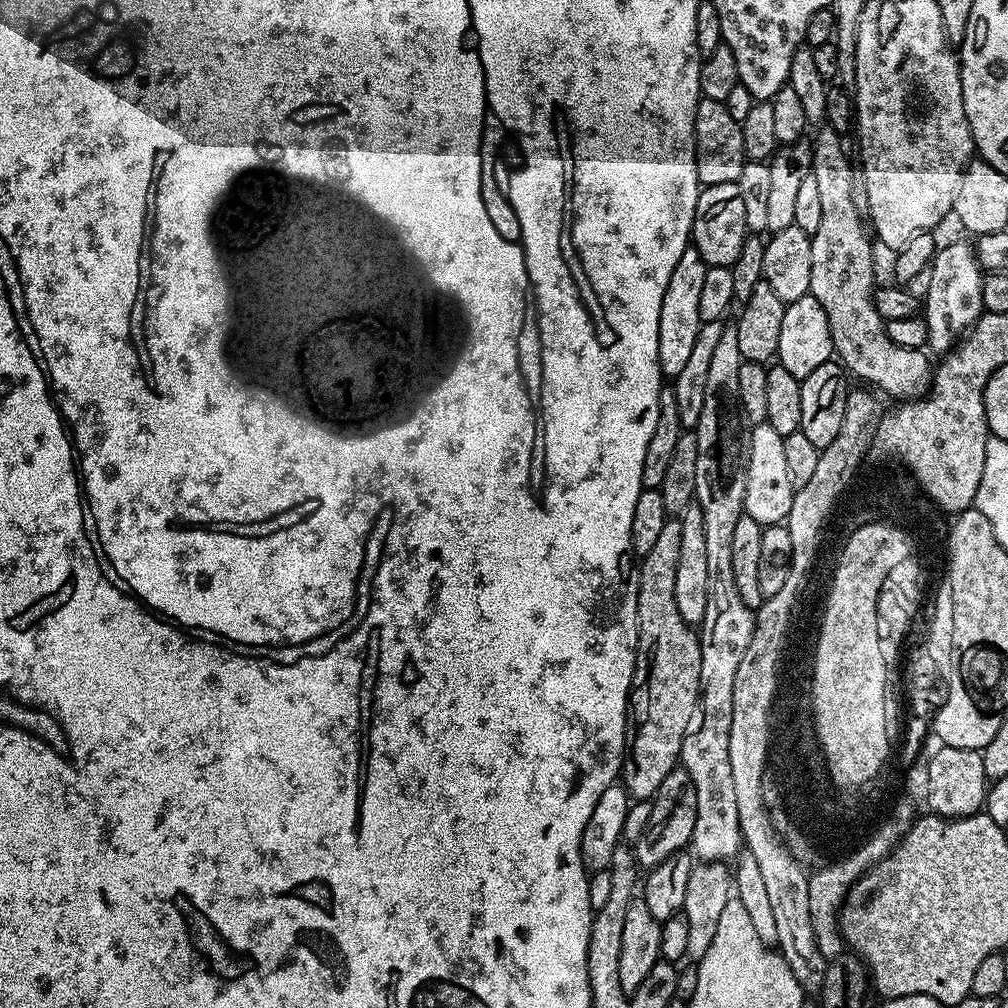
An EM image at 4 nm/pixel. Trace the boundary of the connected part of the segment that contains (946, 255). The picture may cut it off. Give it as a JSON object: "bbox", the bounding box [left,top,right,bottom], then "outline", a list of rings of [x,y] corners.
{"bbox":[922,240,984,354],"outline":[[[956,240],[939,249],[930,265],[930,290],[922,301],[922,319],[928,327],[927,347],[937,354],[952,351],[968,329],[984,312],[982,282],[984,276],[971,243]]]}

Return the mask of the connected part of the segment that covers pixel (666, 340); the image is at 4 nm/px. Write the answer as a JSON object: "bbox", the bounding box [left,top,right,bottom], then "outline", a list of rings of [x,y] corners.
{"bbox":[658,246,707,378],"outline":[[[690,246],[682,258],[678,258],[678,266],[674,266],[674,274],[670,274],[670,286],[666,286],[666,294],[662,294],[662,310],[658,314],[658,362],[665,377],[675,378],[686,367],[694,342],[698,339],[702,323],[698,318],[698,301],[707,269],[702,254]]]}

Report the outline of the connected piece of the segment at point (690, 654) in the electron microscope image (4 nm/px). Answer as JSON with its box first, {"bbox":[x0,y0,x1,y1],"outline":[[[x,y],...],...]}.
{"bbox":[622,518,700,801],"outline":[[[669,518],[650,554],[643,556],[638,564],[638,642],[630,693],[630,724],[634,731],[622,765],[622,783],[633,801],[651,801],[658,786],[662,786],[662,778],[677,767],[680,747],[693,727],[700,702],[700,638],[697,629],[678,614],[678,605],[674,602],[674,577],[681,542],[680,521]]]}

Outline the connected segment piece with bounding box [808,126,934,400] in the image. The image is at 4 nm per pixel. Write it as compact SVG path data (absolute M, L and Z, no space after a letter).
M827 126L817 132L820 133L816 140L811 141L811 176L818 186L822 218L818 230L814 230L811 237L809 293L818 298L822 310L826 310L832 335L832 351L853 377L856 375L858 379L873 384L868 385L873 389L881 388L886 395L898 396L896 398L900 400L922 398L932 386L933 361L928 361L927 351L899 345L888 336L886 322L872 301L874 242L866 229L862 213L854 206L852 195L856 176L848 165L848 152L840 141L843 140L841 133Z

